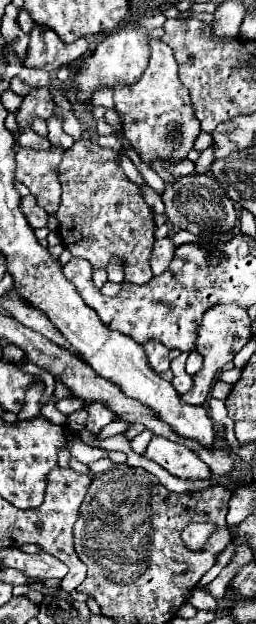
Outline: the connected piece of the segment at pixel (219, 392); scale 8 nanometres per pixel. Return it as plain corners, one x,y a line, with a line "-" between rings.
217,381
217,383
213,385
213,389
211,389
211,397
225,401
225,399
229,397
229,393
231,393
231,387
233,387
231,383
223,383
223,381

